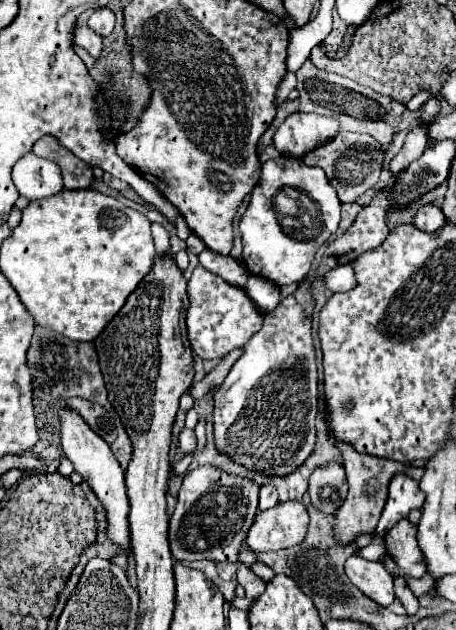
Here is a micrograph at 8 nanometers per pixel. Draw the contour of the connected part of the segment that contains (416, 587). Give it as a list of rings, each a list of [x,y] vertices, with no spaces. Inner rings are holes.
[[[426,573],[422,579],[412,579],[412,577],[406,577],[406,575],[402,575],[402,577],[408,581],[408,587],[412,589],[412,593],[416,597],[420,597],[422,593],[428,593],[428,591],[434,589],[434,577],[432,577],[432,573]]]

